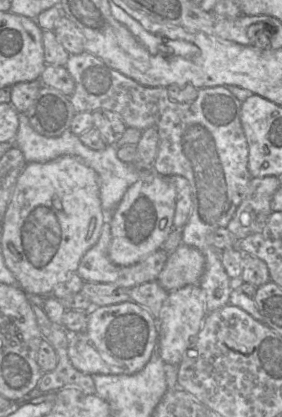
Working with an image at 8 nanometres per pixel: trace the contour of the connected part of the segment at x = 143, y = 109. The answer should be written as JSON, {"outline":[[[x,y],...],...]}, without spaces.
{"outline":[[[86,51],[70,55],[65,68],[74,80],[74,93],[70,102],[76,113],[108,110],[118,113],[127,128],[137,128],[142,132],[155,127],[159,134],[159,146],[153,171],[170,177],[180,175],[190,186],[193,208],[188,221],[182,228],[182,242],[198,249],[205,257],[205,270],[199,285],[205,293],[205,307],[211,313],[229,303],[230,277],[221,261],[222,250],[208,243],[208,236],[216,229],[226,227],[240,205],[252,179],[248,170],[248,144],[241,125],[240,113],[242,102],[225,86],[206,87],[198,90],[198,95],[191,103],[178,103],[169,98],[166,87],[147,87],[107,66],[100,58]]]}

